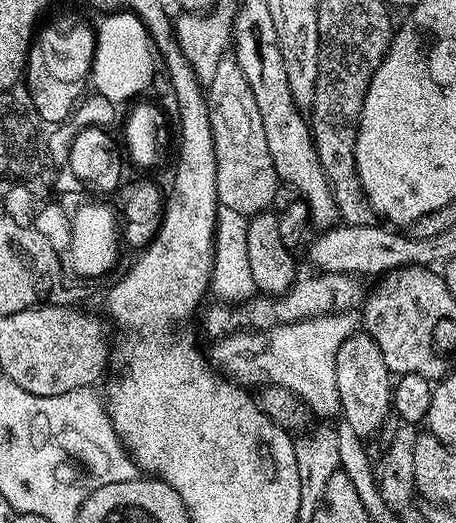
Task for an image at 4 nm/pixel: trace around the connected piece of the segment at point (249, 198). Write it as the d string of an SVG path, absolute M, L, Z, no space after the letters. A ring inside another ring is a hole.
M224 58L217 66L213 82L205 85L209 122L213 130L213 150L217 176L217 198L220 205L229 210L237 210L237 214L248 218L259 212L268 211L272 207L275 195L281 189L281 181L273 166L273 158L269 154L269 142L265 142L265 126L261 126L261 110L257 110L257 102L253 98L253 90L249 90L249 82L245 82L245 74L241 66L233 58Z

